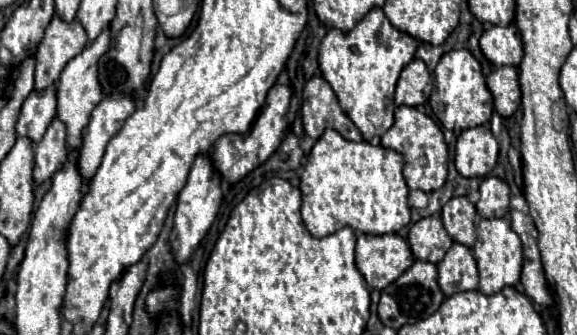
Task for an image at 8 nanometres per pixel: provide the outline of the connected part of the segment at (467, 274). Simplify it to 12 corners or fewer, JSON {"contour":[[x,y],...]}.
{"contour":[[453,242],[439,262],[445,296],[477,290],[471,248]]}

